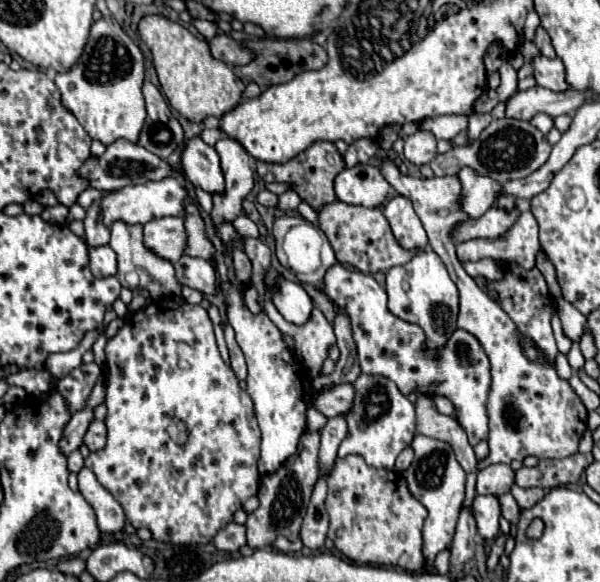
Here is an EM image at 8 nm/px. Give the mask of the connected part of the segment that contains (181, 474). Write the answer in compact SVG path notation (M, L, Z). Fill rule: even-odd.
M171 298L171 300L163 300L163 302L153 302L137 312L133 312L125 324L119 328L117 336L111 338L107 342L105 348L107 354L107 446L105 450L99 452L91 452L89 458L85 460L85 466L91 468L97 476L97 480L115 496L115 500L121 502L127 522L133 524L135 528L149 528L153 532L155 540L161 542L169 542L169 544L209 544L213 540L213 536L217 534L219 528L223 528L227 522L231 522L233 512L237 512L241 508L241 504L257 494L259 488L259 472L257 472L257 460L259 460L259 444L261 444L261 432L255 420L255 410L253 410L253 402L249 398L249 394L239 386L237 376L233 374L233 370L229 366L225 366L217 342L215 342L215 334L213 334L213 326L209 320L209 314L203 306L191 306L187 304L183 298ZM171 420L181 420L187 426L187 440L185 444L177 444L171 440L171 436L167 434L167 426L171 424Z

